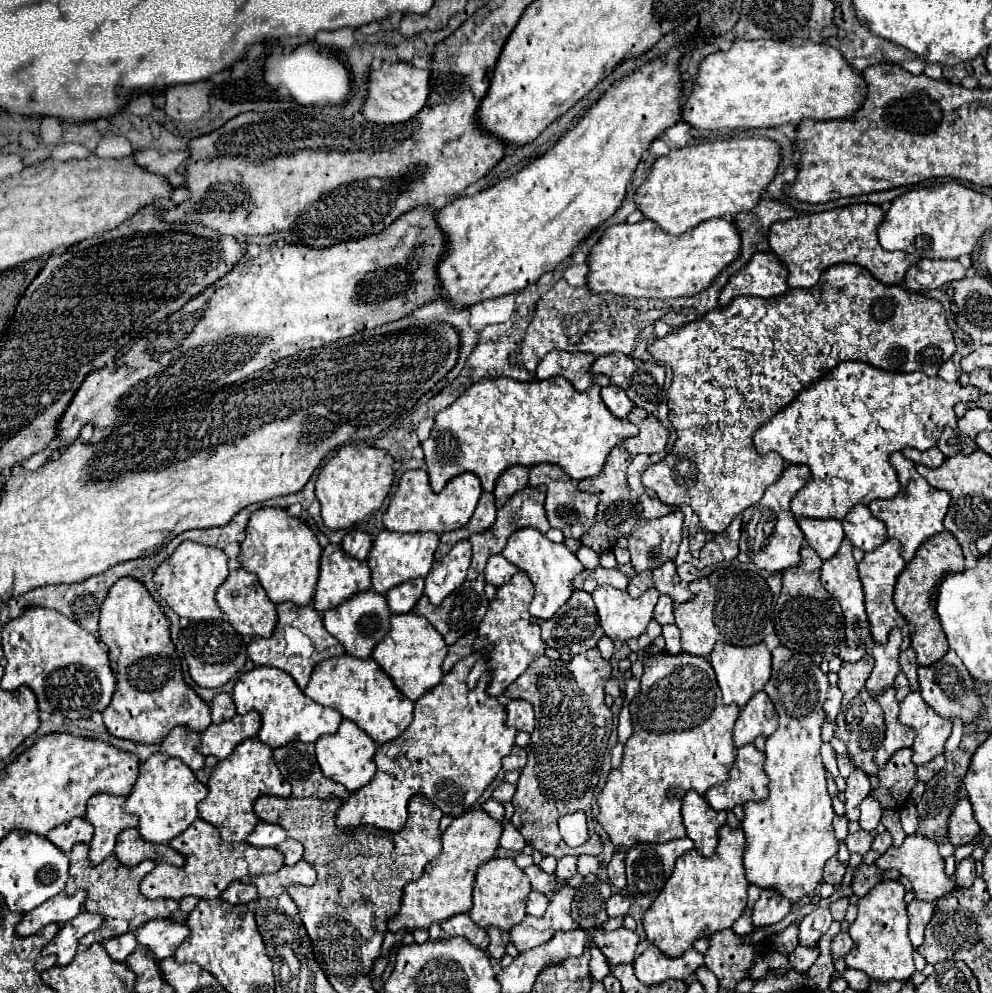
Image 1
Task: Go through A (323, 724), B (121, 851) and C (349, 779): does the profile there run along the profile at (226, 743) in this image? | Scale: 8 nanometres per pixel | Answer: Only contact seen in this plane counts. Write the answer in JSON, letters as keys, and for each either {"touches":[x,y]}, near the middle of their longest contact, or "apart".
{"A":{"touches":[259,715]},"B":"apart","C":"apart"}

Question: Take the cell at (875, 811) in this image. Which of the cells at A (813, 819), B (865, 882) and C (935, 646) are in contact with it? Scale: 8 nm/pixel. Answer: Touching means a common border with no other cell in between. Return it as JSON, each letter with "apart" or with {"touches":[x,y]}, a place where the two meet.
{"A":"apart","B":"apart","C":"apart"}

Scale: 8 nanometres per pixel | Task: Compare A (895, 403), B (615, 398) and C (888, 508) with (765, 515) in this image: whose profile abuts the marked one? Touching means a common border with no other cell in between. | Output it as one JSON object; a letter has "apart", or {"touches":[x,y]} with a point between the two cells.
{"A":{"touches":[799,489]},"B":"apart","C":"apart"}

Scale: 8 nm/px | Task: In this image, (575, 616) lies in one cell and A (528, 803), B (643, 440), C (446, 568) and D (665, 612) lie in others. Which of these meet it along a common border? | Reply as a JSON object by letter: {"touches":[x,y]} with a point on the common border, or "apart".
{"A":{"touches":[585,652]},"B":"apart","C":"apart","D":"apart"}

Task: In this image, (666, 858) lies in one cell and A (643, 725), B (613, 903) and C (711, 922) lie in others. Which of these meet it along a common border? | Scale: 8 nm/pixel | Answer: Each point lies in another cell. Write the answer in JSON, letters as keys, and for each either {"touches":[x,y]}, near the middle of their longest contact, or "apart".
{"A":{"touches":[656,842]},"B":{"touches":[628,897]},"C":{"touches":[667,878]}}

